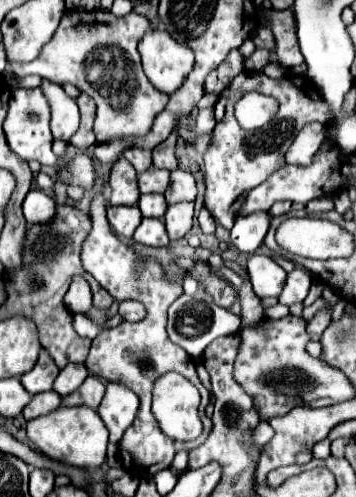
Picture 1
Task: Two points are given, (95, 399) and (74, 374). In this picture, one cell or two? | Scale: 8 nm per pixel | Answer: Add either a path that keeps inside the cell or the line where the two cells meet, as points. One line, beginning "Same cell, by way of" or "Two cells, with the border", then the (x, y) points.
Two cells, with the border (62, 397), (68, 396), (69, 394), (76, 392), (81, 387), (81, 384), (83, 384), (83, 382), (85, 382), (85, 380), (91, 374)

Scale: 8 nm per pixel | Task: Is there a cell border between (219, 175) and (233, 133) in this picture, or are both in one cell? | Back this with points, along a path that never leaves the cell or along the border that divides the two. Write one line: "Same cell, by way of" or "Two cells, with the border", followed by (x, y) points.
Same cell, by way of (222, 145)

